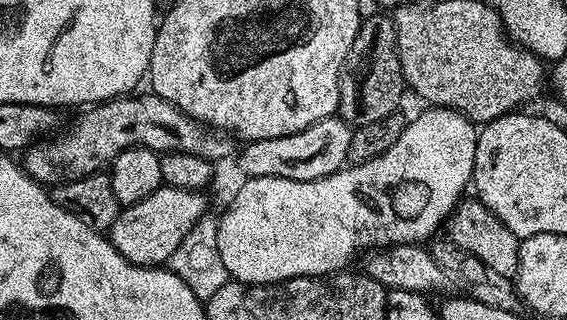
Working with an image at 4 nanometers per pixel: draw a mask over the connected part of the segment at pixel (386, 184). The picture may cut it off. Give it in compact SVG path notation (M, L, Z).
M426 108L419 118L410 118L405 128L400 132L396 144L388 148L380 156L367 162L356 162L336 171L334 174L322 174L318 178L306 176L303 178L248 178L242 187L234 194L230 207L217 219L218 235L216 244L220 248L220 260L224 260L227 275L233 281L246 282L249 286L268 286L275 282L287 282L290 278L321 278L335 272L342 272L358 253L369 252L375 248L388 246L409 246L422 244L433 239L434 234L447 221L451 211L458 205L462 194L471 185L474 177L474 161L476 160L476 144L478 143L479 127L465 118L458 110L443 110L441 108Z

